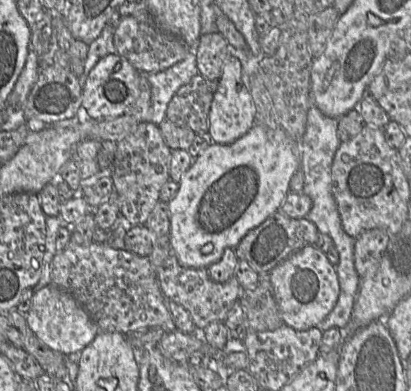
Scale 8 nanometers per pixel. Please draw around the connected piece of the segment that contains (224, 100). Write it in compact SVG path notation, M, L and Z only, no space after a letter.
M229 55L223 65L222 75L218 80L218 87L209 111L208 135L211 137L212 143L232 144L244 136L255 124L255 112L242 65L237 58Z

